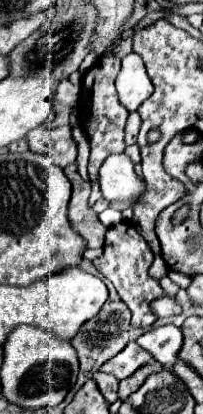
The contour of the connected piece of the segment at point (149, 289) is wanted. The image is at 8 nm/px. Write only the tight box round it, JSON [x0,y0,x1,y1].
[93,221,167,327]

